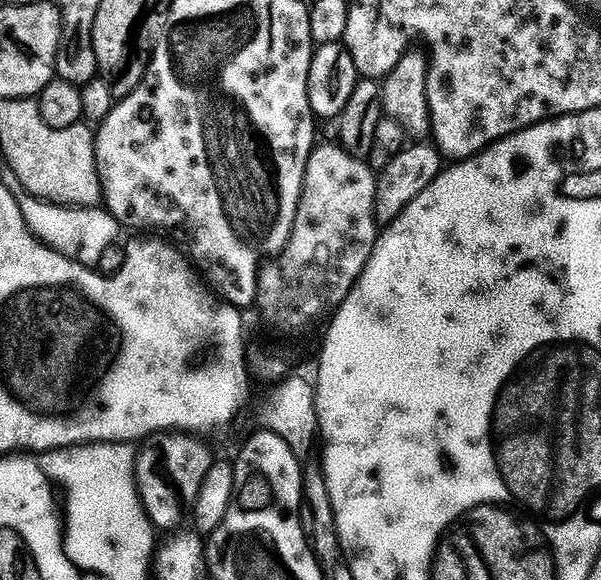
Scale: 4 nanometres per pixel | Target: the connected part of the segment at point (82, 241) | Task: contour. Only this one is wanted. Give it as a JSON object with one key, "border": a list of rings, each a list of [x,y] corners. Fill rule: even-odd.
{"border":[[[21,191],[18,199],[28,230],[42,244],[47,244],[59,256],[65,256],[74,264],[96,266],[96,263],[108,252],[108,247],[122,232],[121,225],[103,207],[72,208],[60,207],[57,204],[44,203],[28,191]]]}

